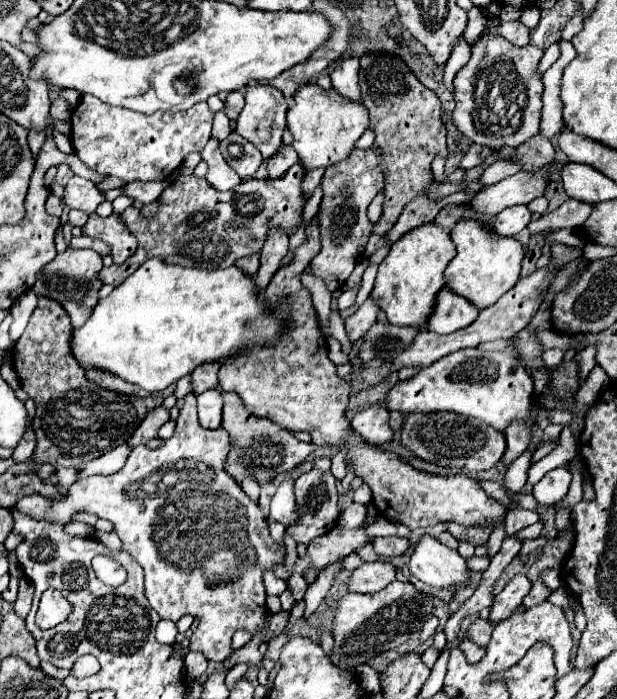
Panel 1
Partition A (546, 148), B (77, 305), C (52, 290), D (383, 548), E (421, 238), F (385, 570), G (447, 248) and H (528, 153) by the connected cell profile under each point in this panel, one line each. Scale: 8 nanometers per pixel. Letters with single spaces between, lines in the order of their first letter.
A H
B C
D
E G
F

